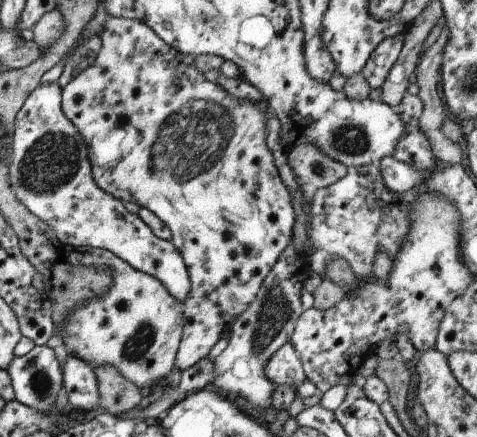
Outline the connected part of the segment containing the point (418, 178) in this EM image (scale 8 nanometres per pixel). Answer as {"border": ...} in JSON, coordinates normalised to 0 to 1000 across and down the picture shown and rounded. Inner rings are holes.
{"border":[[[826,359],[801,362],[792,378],[809,426],[822,439],[851,439],[860,430],[876,426],[885,416],[885,407],[889,407],[872,384],[864,384],[851,371],[839,371]]]}

